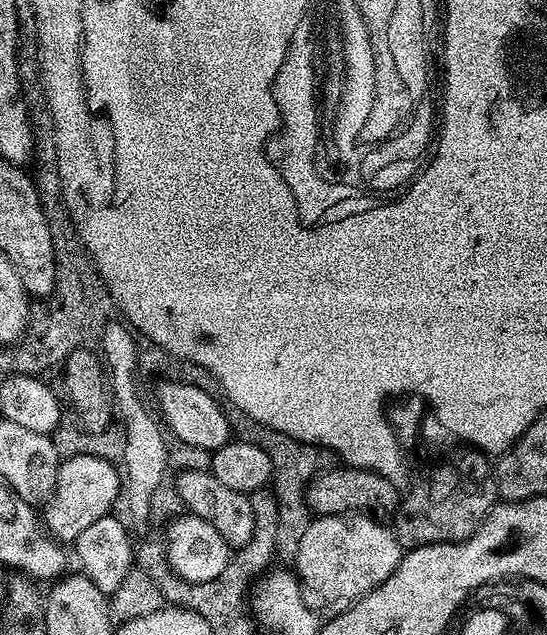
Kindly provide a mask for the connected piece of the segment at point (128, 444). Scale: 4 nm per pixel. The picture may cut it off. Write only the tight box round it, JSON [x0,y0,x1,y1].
[113,396,167,532]

